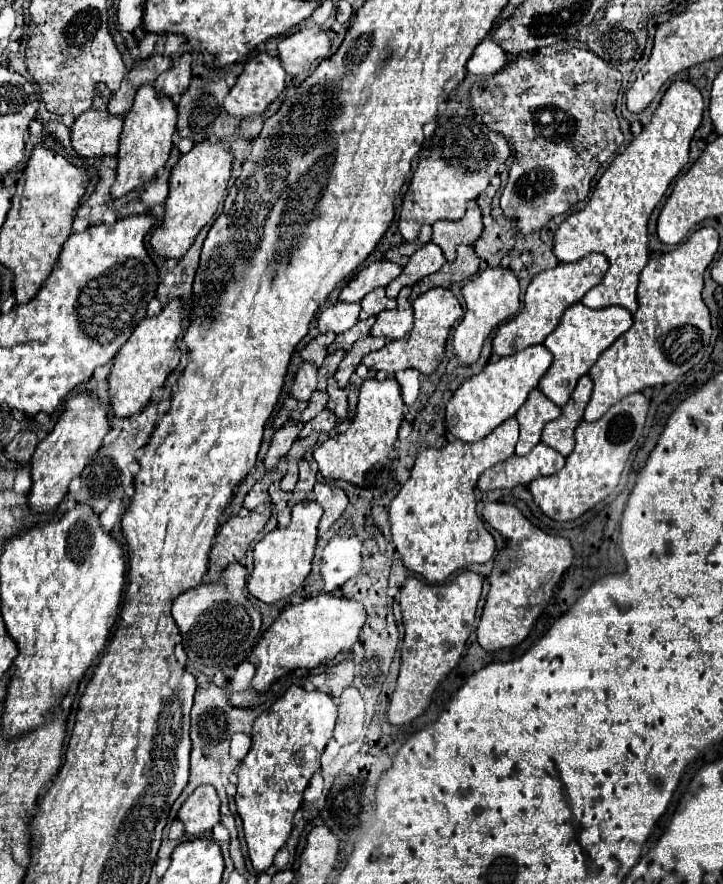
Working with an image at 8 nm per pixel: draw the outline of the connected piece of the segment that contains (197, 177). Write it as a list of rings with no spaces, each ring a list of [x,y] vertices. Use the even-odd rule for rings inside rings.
[[[201,141],[189,153],[181,155],[171,171],[169,197],[165,201],[165,219],[159,229],[151,233],[151,247],[165,259],[181,259],[193,245],[197,233],[213,219],[219,203],[227,195],[231,177],[231,149],[223,141]]]

